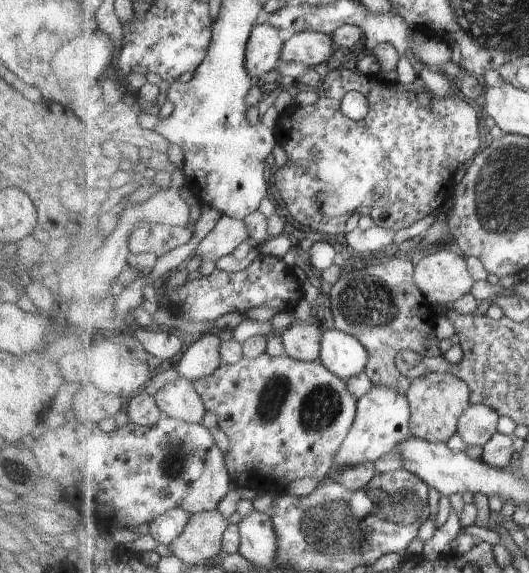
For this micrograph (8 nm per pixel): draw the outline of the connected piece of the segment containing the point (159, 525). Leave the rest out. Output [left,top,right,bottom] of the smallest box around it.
[150,508,193,546]

